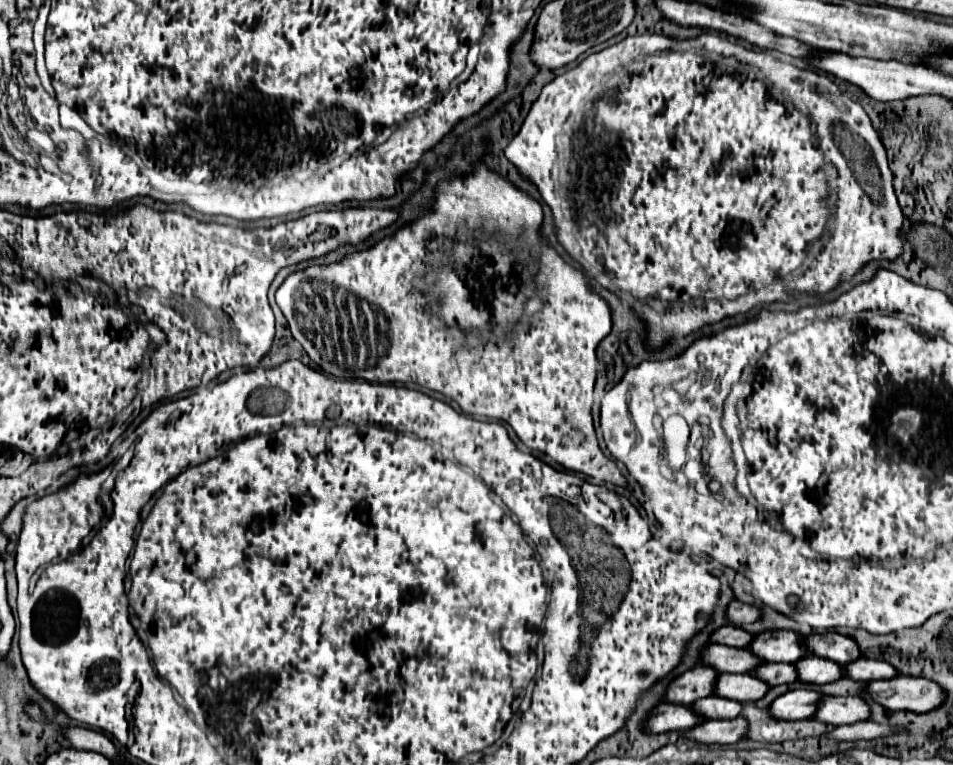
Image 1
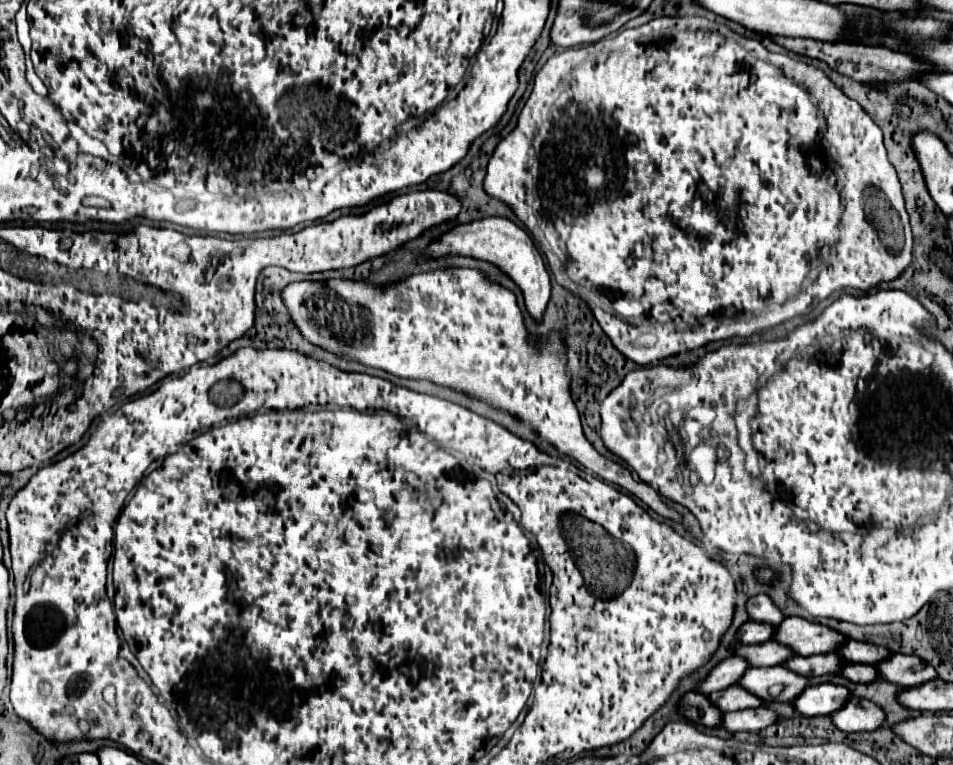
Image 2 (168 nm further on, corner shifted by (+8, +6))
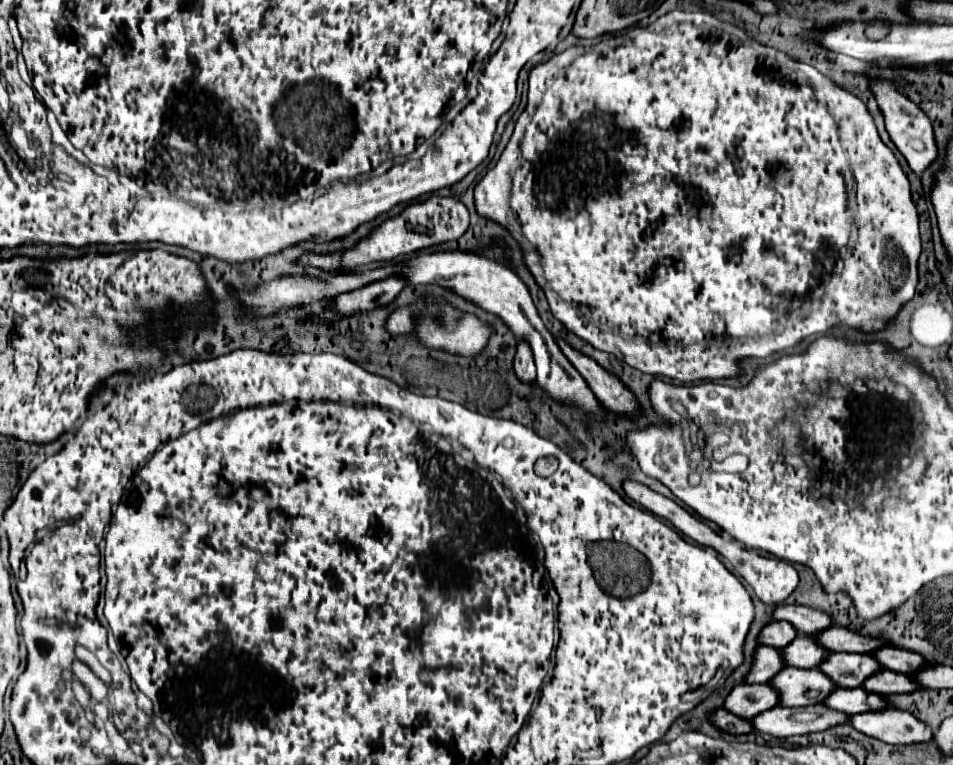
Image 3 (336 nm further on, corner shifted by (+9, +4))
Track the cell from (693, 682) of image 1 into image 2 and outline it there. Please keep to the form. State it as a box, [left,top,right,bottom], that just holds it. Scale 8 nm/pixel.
[696,657,748,695]

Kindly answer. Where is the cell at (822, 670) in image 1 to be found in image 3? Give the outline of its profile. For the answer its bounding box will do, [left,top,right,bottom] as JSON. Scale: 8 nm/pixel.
[863,669,919,695]

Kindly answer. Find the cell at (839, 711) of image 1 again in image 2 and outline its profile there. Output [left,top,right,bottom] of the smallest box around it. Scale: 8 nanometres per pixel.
[830,697,884,733]

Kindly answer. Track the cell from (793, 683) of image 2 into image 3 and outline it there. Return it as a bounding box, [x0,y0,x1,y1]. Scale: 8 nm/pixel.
[771,667,837,707]

